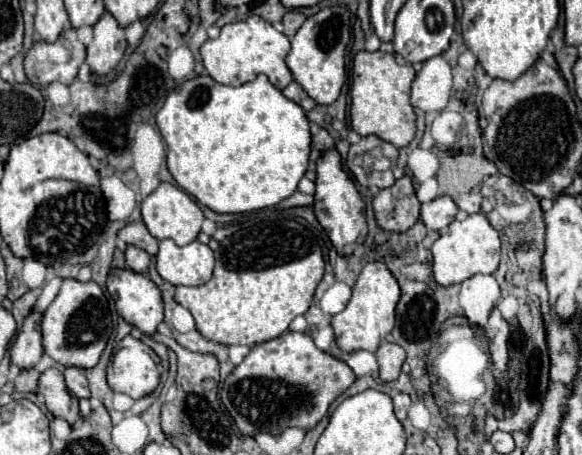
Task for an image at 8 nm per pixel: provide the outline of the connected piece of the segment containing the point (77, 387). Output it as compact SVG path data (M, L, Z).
M63 369L63 375L65 375L65 383L69 387L69 391L77 397L89 397L89 385L87 385L87 377L81 369Z

